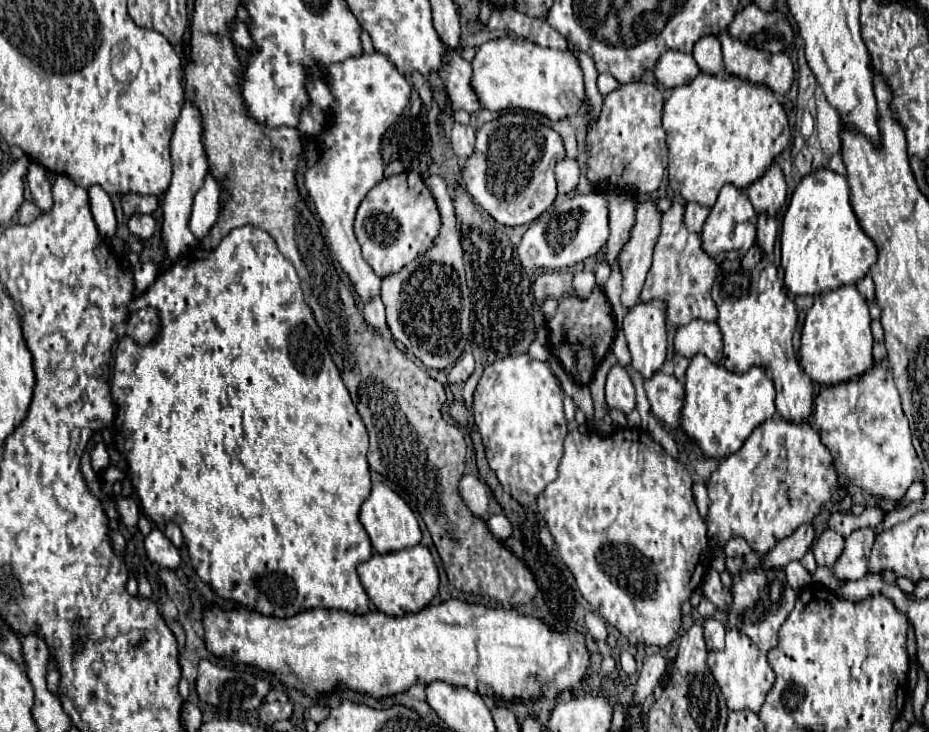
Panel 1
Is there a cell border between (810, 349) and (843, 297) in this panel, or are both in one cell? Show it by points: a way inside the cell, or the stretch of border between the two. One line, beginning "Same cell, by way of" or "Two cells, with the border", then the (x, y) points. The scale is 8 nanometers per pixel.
Same cell, by way of (817, 358), (832, 348), (833, 324), (842, 308)

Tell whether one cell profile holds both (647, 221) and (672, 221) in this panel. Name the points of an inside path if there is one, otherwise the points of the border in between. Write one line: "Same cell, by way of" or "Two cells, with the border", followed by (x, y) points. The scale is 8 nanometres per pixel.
Two cells, with the border (640, 300), (642, 288), (644, 287), (649, 269), (652, 265), (655, 243), (657, 242), (657, 239), (659, 238), (661, 232), (662, 212)

